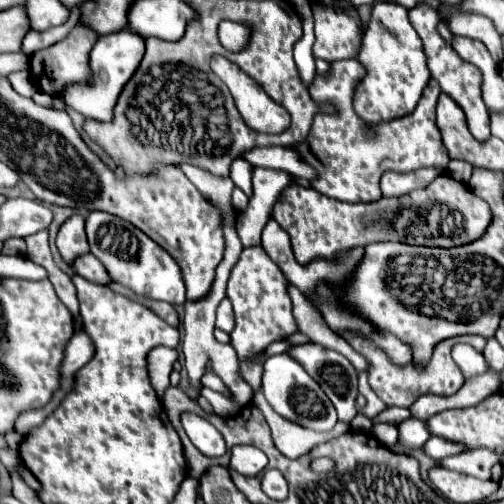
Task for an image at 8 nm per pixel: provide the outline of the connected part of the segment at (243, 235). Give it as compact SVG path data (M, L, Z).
M254 169L254 195L250 199L250 205L244 213L238 215L238 235L244 247L258 245L264 225L268 223L268 217L272 213L272 205L276 203L278 193L288 187L294 181L294 177L288 171L280 169Z

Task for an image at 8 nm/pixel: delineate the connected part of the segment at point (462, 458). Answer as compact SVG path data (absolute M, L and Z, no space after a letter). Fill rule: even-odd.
M476 449L476 451L464 451L452 457L444 457L438 461L440 467L444 469L452 469L464 475L472 475L472 477L480 477L484 475L484 449Z

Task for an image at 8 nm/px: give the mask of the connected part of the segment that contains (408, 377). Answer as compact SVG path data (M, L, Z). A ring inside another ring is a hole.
M344 333L344 339L368 361L368 383L374 389L374 393L387 406L404 408L410 407L424 393L434 393L434 395L452 395L452 393L456 393L462 387L464 377L460 377L460 369L458 369L458 365L450 357L452 345L464 341L464 343L472 345L477 351L482 352L486 344L486 339L479 335L460 335L458 337L444 339L444 341L440 341L436 345L434 357L428 363L428 367L426 369L414 369L412 365L406 365L406 367L392 365L388 361L388 357L380 349L376 349L376 345L370 345L370 341L364 341L362 337L356 337L354 333Z

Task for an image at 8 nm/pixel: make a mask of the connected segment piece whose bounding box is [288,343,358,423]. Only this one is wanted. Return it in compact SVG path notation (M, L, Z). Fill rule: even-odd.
M318 343L292 345L288 355L292 355L310 373L310 377L324 389L324 393L328 393L330 401L334 403L338 411L338 421L350 423L356 417L356 393L358 393L358 379L356 379L356 369L352 367L352 363L344 355L332 349L326 349Z

